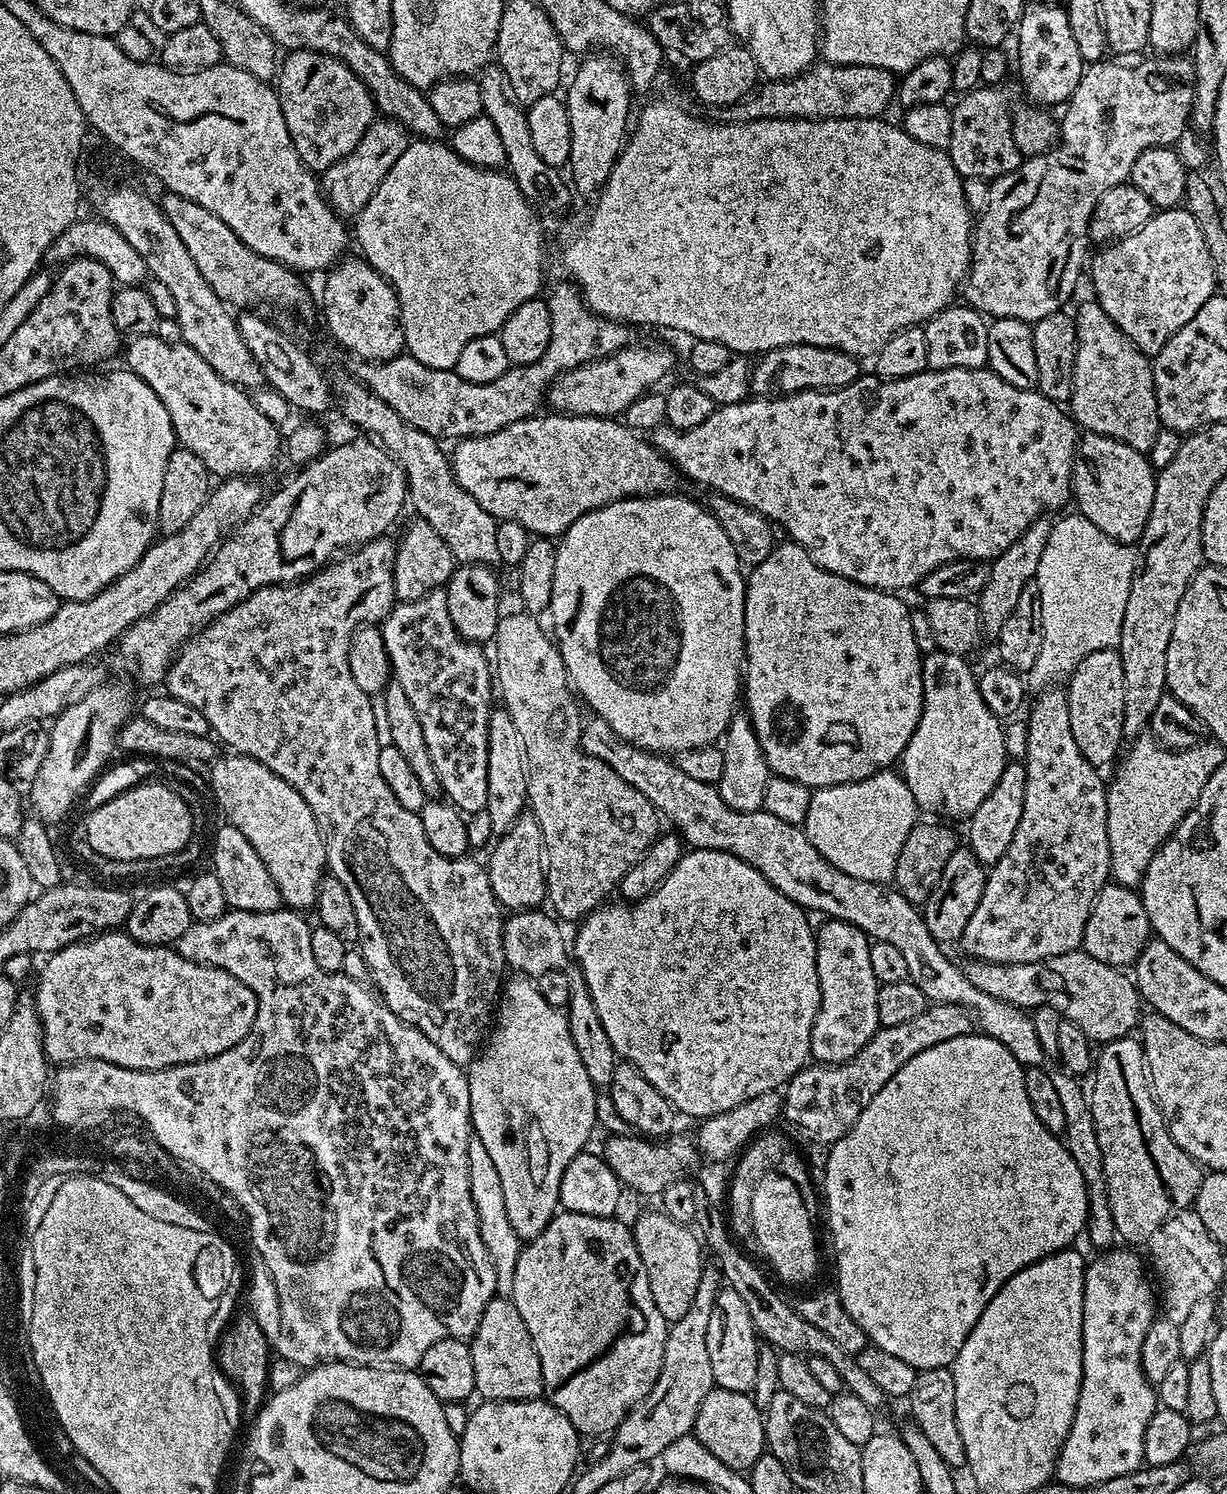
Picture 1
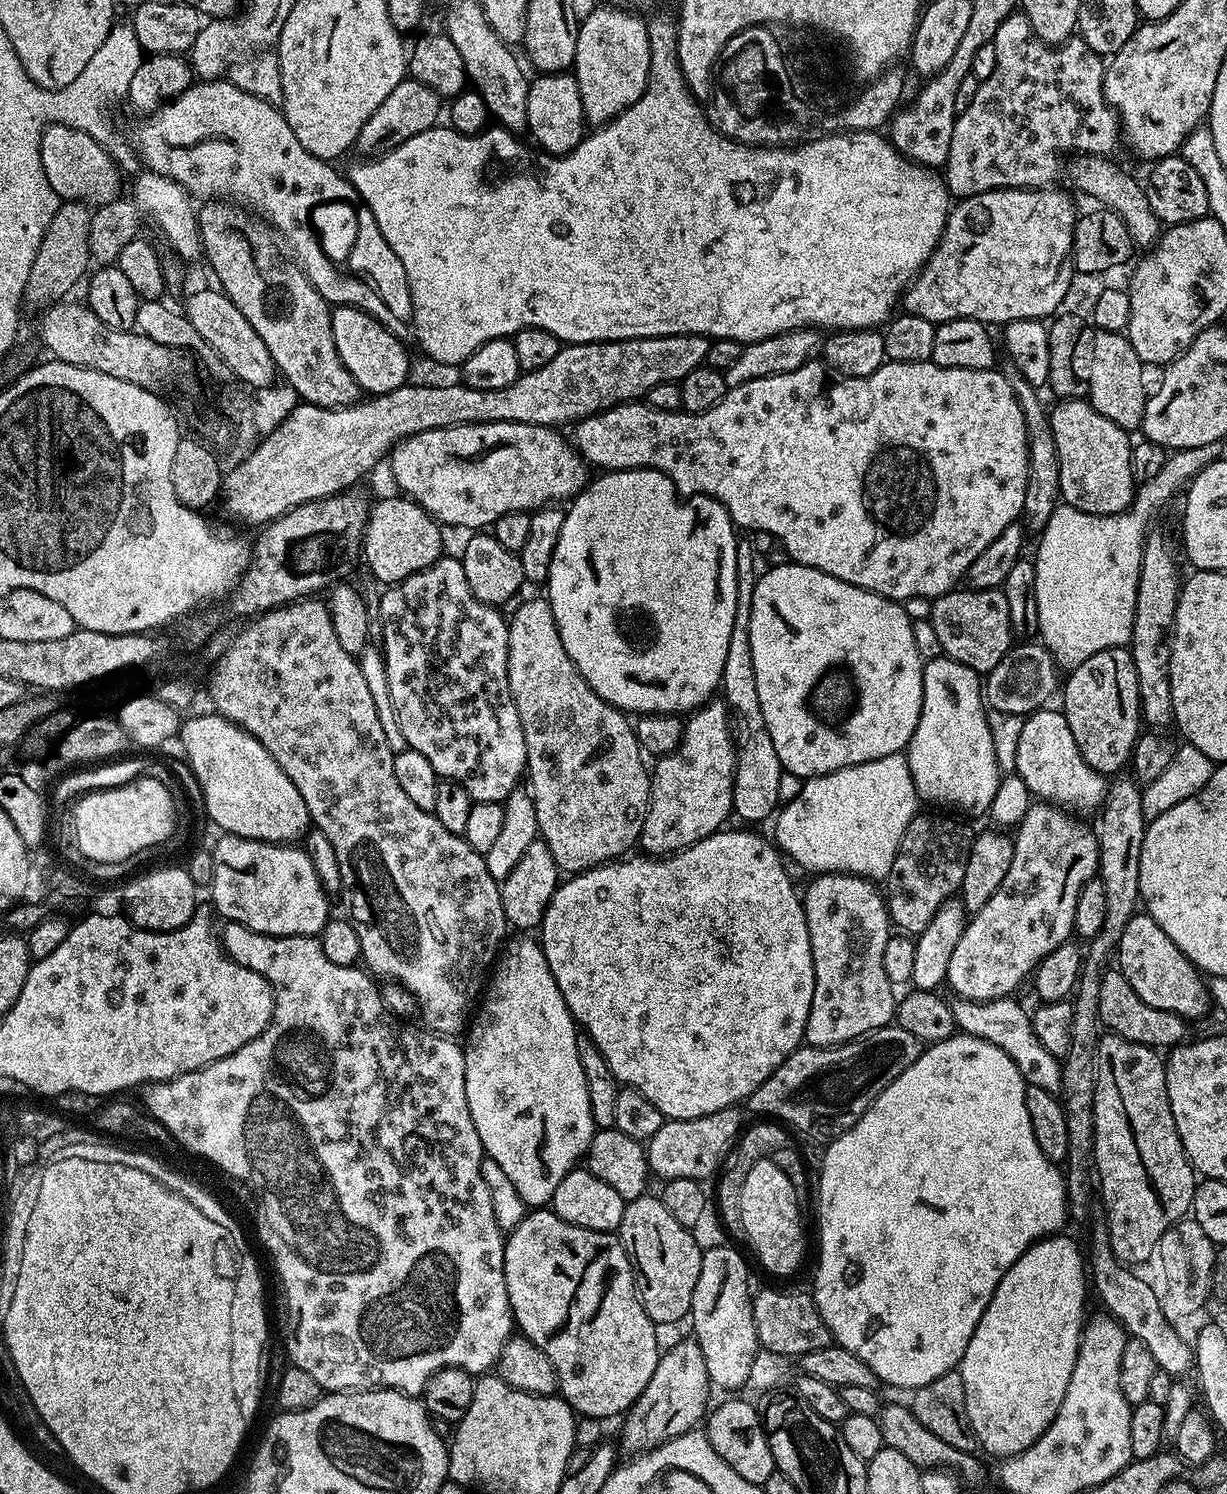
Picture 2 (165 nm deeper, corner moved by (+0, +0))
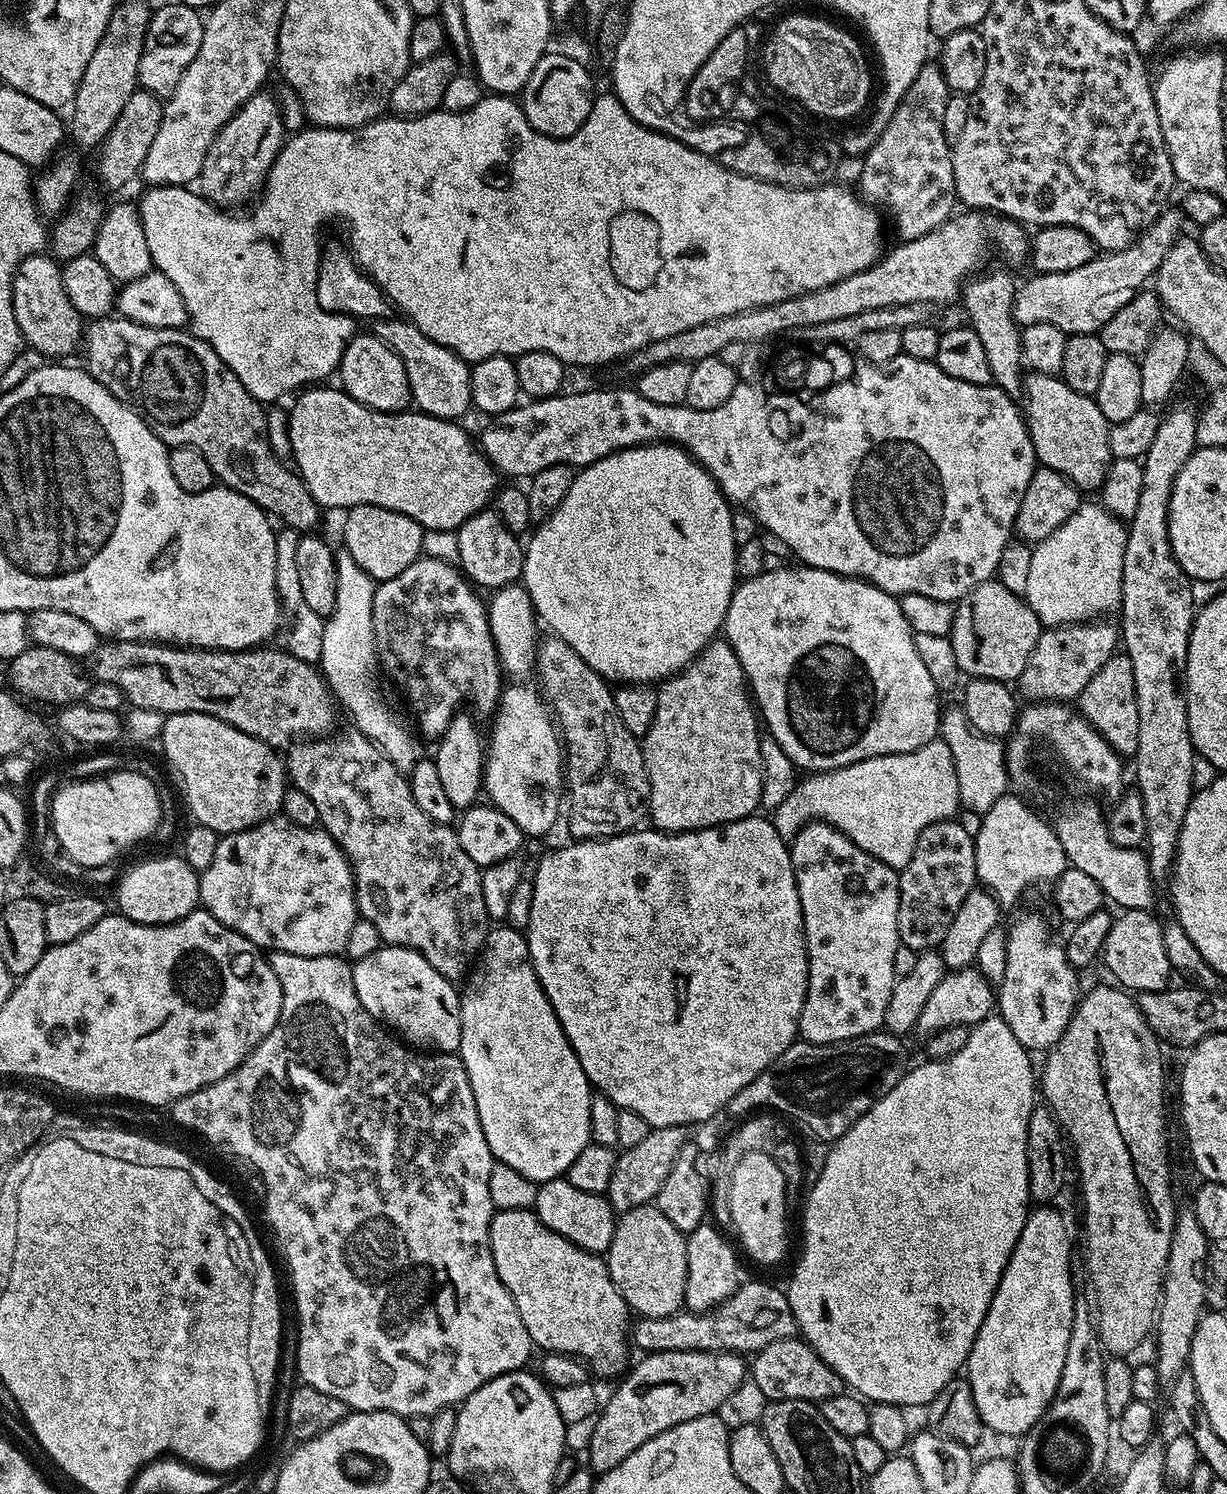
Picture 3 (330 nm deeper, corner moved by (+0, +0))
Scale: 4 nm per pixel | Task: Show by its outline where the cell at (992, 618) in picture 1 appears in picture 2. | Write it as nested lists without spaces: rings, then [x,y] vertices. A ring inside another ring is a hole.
[[[1011,362],[1005,363],[1002,371],[1012,387],[1012,392],[1016,395],[1016,401],[1022,410],[1022,418],[1026,422],[1026,434],[1028,435],[1028,477],[1026,478],[1022,524],[1029,533],[1039,534],[1043,532],[1046,522],[1050,522],[1050,514],[1054,514],[1054,510],[1062,500],[1058,450],[1054,446],[1054,434],[1048,421],[1050,412],[1047,407],[1044,409],[1044,404],[1040,401],[1041,393],[1034,386],[1030,386],[1030,382],[1022,378],[1022,374],[1018,374],[1018,370]]]

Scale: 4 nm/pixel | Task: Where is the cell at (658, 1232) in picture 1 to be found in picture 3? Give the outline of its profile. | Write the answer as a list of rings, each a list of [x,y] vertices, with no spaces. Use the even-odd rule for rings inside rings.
[[[654,1206],[631,1208],[629,1212],[625,1212],[619,1217],[614,1230],[614,1238],[606,1253],[606,1263],[614,1286],[618,1286],[622,1298],[637,1317],[666,1318],[684,1308],[684,1291],[688,1273],[687,1245],[685,1233],[679,1232],[674,1226],[674,1222],[670,1222],[670,1218],[666,1218],[666,1214],[662,1214]]]

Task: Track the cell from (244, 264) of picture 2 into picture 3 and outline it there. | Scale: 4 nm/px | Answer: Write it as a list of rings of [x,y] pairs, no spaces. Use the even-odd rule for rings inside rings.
[[[268,90],[254,93],[221,126],[217,136],[210,142],[198,177],[200,195],[217,208],[225,210],[236,210],[244,206],[239,204],[246,203],[252,195],[255,197],[263,189],[268,171],[272,169],[272,164],[285,143],[286,133],[275,95]]]

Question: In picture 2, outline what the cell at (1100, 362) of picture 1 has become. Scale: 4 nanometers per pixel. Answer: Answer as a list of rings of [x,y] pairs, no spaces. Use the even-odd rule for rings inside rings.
[[[1097,331],[1095,335],[1092,340],[1092,365],[1088,372],[1086,368],[1087,399],[1094,411],[1110,418],[1110,422],[1118,427],[1125,430],[1139,429],[1148,401],[1144,392],[1145,365],[1141,364],[1138,354],[1134,354],[1134,346],[1124,332]]]

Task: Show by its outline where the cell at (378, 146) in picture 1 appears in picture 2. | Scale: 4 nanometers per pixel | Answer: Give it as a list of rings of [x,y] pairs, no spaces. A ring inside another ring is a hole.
[[[406,78],[398,82],[398,86],[390,90],[382,106],[378,106],[378,110],[374,110],[370,118],[366,118],[366,126],[362,126],[362,134],[358,134],[355,142],[355,151],[360,151],[359,155],[364,158],[375,158],[386,154],[402,142],[406,142],[406,138],[437,127],[439,120],[436,119],[439,116],[441,119],[442,97],[434,90],[430,90],[430,86],[422,86],[422,82]]]

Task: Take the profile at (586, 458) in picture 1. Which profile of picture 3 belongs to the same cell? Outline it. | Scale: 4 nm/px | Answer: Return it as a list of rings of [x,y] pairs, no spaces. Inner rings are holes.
[[[328,386],[301,391],[288,412],[291,463],[321,509],[347,510],[359,504],[373,504],[406,514],[406,518],[414,518],[427,531],[456,532],[471,516],[493,503],[498,473],[480,451],[477,441],[473,437],[471,440],[459,423],[427,416],[419,410],[379,412],[359,404],[339,387],[324,387]]]

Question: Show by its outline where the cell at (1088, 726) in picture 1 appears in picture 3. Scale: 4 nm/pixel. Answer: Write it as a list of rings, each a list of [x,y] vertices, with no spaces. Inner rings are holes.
[[[1123,654],[1111,656],[1086,682],[1082,694],[1078,698],[1078,710],[1110,742],[1110,746],[1119,754],[1121,758],[1135,757],[1138,750],[1138,702],[1136,701],[1136,691],[1134,690],[1134,666],[1130,658]]]

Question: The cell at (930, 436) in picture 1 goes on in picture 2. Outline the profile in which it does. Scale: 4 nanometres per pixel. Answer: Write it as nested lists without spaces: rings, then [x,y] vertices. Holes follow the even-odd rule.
[[[809,362],[798,366],[798,370],[790,370],[790,374],[754,378],[754,382],[729,388],[722,402],[705,412],[663,412],[654,410],[647,402],[615,404],[604,412],[575,421],[570,444],[581,459],[592,466],[597,464],[600,470],[621,472],[623,468],[653,468],[670,477],[676,483],[676,491],[681,494],[711,496],[728,511],[737,529],[766,530],[792,555],[789,557],[795,563],[817,568],[834,578],[842,578],[842,582],[879,592],[881,596],[897,602],[915,596],[935,598],[953,591],[961,583],[970,562],[974,562],[974,558],[978,558],[978,554],[982,554],[982,550],[986,550],[986,546],[990,546],[990,542],[994,542],[994,538],[998,538],[1006,526],[1017,523],[1024,511],[1028,435],[1022,410],[1003,371],[992,368],[958,370],[931,362],[885,362],[869,376],[837,379],[837,384],[825,396],[820,396],[820,372],[814,365]]]

